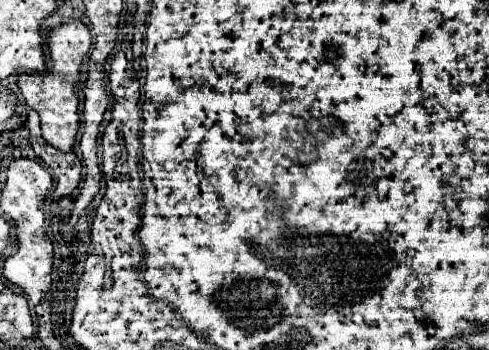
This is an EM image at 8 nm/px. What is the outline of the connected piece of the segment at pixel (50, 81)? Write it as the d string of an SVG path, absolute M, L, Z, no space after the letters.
M83 22L63 24L49 34L49 48L51 48L51 60L53 60L51 70L41 74L21 74L17 78L17 84L25 96L27 106L31 106L41 118L41 130L43 130L45 142L61 152L73 152L73 144L81 124L77 84L81 80L83 60L91 48L89 28Z

